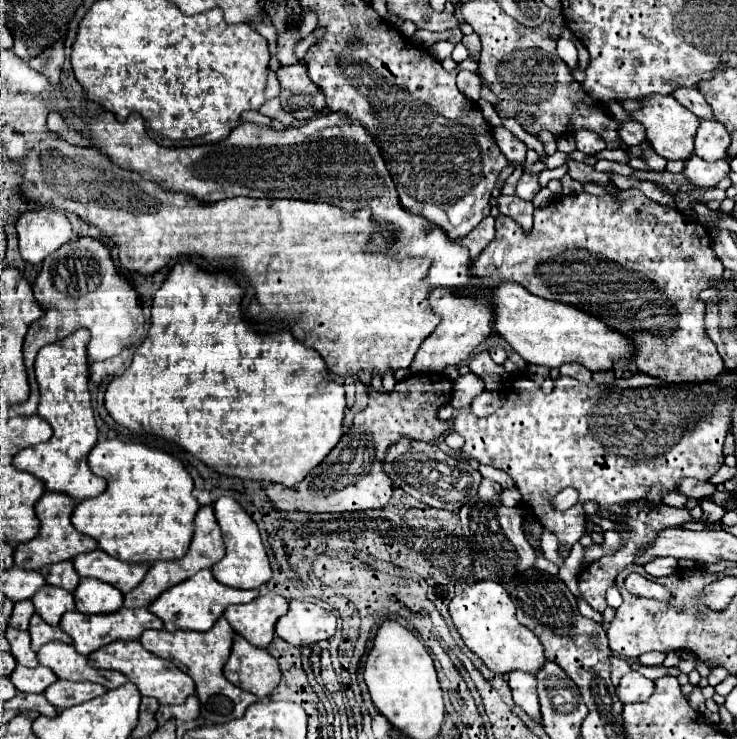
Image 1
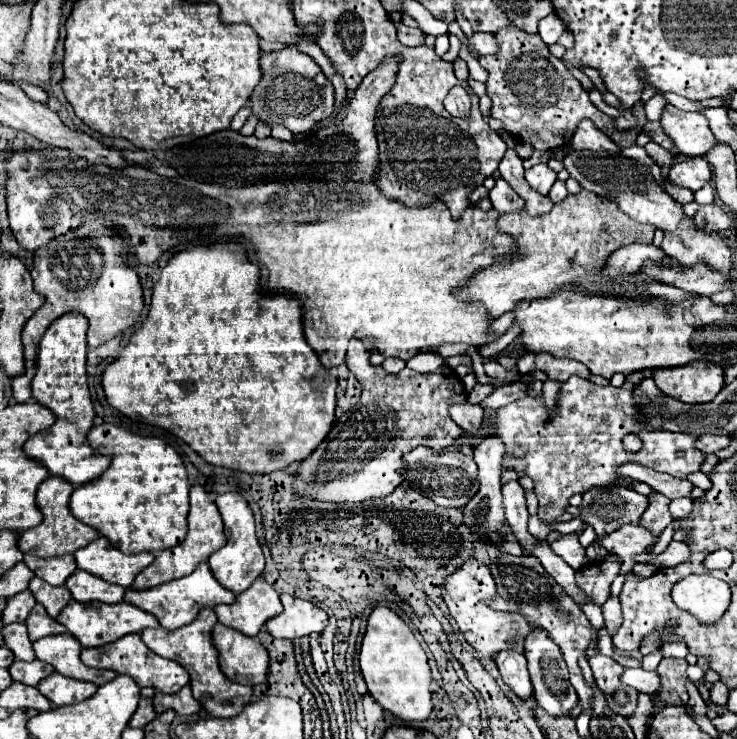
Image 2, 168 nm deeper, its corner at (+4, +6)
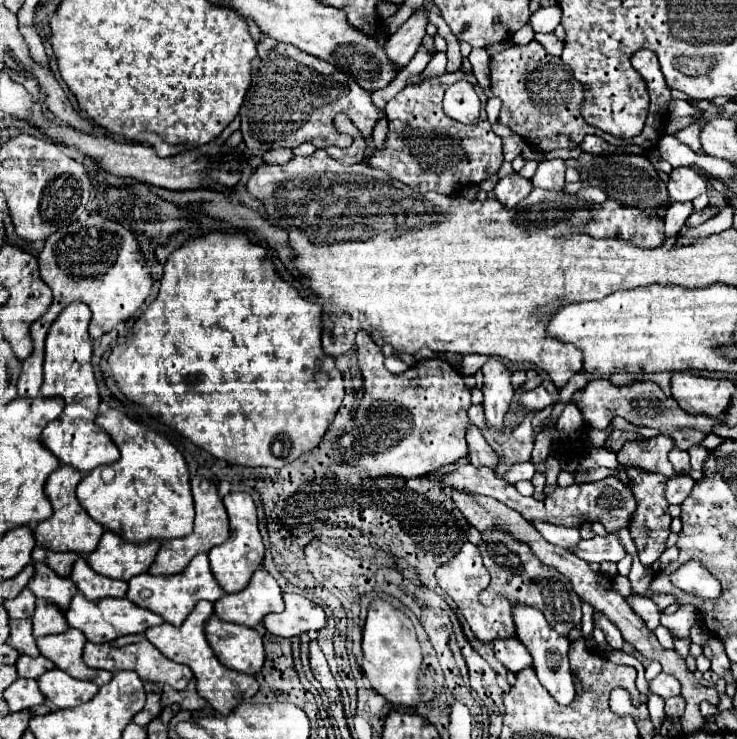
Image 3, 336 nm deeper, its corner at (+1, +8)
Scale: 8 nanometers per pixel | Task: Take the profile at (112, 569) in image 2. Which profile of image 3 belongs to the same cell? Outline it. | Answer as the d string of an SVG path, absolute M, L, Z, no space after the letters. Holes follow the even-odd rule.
M107 530L101 536L97 550L87 556L87 562L97 574L115 580L131 580L133 576L149 570L159 546L159 540L135 544Z

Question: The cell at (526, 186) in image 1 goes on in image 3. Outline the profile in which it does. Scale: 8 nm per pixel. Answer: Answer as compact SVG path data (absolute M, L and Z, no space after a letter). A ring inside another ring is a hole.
M555 158L541 162L535 176L531 178L535 188L545 188L545 190L563 190L565 186L565 160Z

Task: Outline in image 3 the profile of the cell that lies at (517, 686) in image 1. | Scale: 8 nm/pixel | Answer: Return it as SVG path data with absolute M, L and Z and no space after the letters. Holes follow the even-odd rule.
M511 636L511 638L497 638L493 640L495 646L495 656L497 660L511 672L519 672L527 666L531 666L531 654L527 652L527 648L523 646L523 642L519 642L519 638Z

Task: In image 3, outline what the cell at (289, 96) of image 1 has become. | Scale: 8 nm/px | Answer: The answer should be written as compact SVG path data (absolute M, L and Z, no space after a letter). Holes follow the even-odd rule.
M263 34L261 40L257 42L257 56L251 60L251 86L245 94L245 102L239 110L241 134L243 134L245 146L249 148L249 154L261 156L271 148L297 148L303 142L311 142L317 148L351 146L353 138L349 134L341 134L333 126L337 114L345 114L365 140L371 138L375 124L381 118L385 118L385 112L373 104L371 94L367 90L363 90L353 78L349 78L347 74L341 74L339 70L335 70L335 66L323 62L321 58L303 54L299 48L277 42Z

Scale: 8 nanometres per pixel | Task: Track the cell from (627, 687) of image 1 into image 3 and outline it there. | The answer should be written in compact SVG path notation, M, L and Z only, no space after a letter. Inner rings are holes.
M659 674L651 684L649 684L649 690L653 694L659 694L661 698L671 698L671 696L677 696L681 692L681 684L675 676L669 676L669 674Z

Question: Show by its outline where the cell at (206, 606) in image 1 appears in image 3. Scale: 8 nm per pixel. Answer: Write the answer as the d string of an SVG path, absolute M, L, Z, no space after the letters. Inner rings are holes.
M197 554L189 562L189 566L183 572L175 574L175 576L153 576L149 572L139 574L139 576L129 580L129 590L127 590L127 598L131 602L135 602L137 606L147 608L147 610L163 616L165 622L175 624L175 626L179 626L189 616L189 612L195 608L195 604L199 600L215 602L221 596L223 596L223 588L217 586L217 580L211 574L207 554Z

